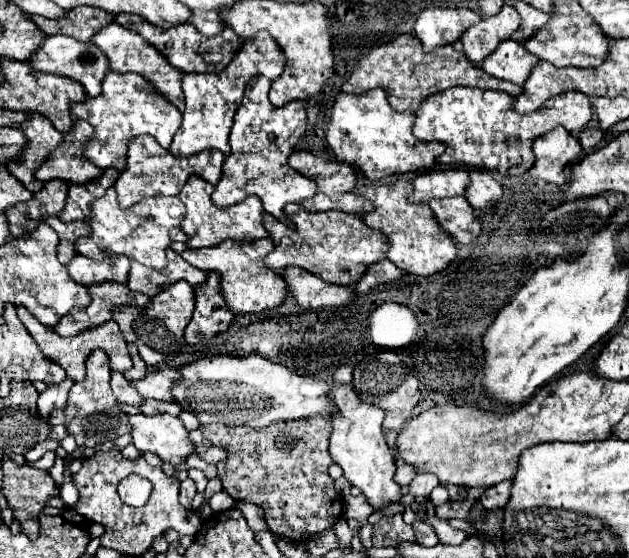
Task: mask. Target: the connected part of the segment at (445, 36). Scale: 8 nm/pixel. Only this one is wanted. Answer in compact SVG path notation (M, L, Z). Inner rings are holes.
M427 8L419 14L415 36L421 40L425 52L453 44L461 34L481 20L479 14L467 8Z

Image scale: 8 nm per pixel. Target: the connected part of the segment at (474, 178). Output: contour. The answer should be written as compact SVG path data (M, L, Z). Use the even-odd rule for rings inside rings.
M471 170L471 188L467 188L467 200L473 208L489 212L501 200L503 190L501 184L487 172Z

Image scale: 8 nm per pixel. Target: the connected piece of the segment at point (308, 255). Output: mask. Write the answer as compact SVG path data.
M291 204L291 214L287 214L287 220L289 222L279 222L265 212L267 230L275 240L275 252L267 258L267 266L271 266L277 274L283 274L283 268L287 266L301 266L325 282L351 286L367 272L371 264L387 258L387 236L369 228L357 214L345 214L337 210L311 214L297 204Z

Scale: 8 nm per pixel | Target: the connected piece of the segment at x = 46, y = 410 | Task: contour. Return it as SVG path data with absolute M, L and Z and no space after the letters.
M67 378L63 384L59 384L59 388L47 388L47 392L43 392L37 400L37 408L39 408L39 414L43 418L49 418L53 410L57 408L65 408L67 404L67 394L69 394L69 388L73 386L73 380Z

